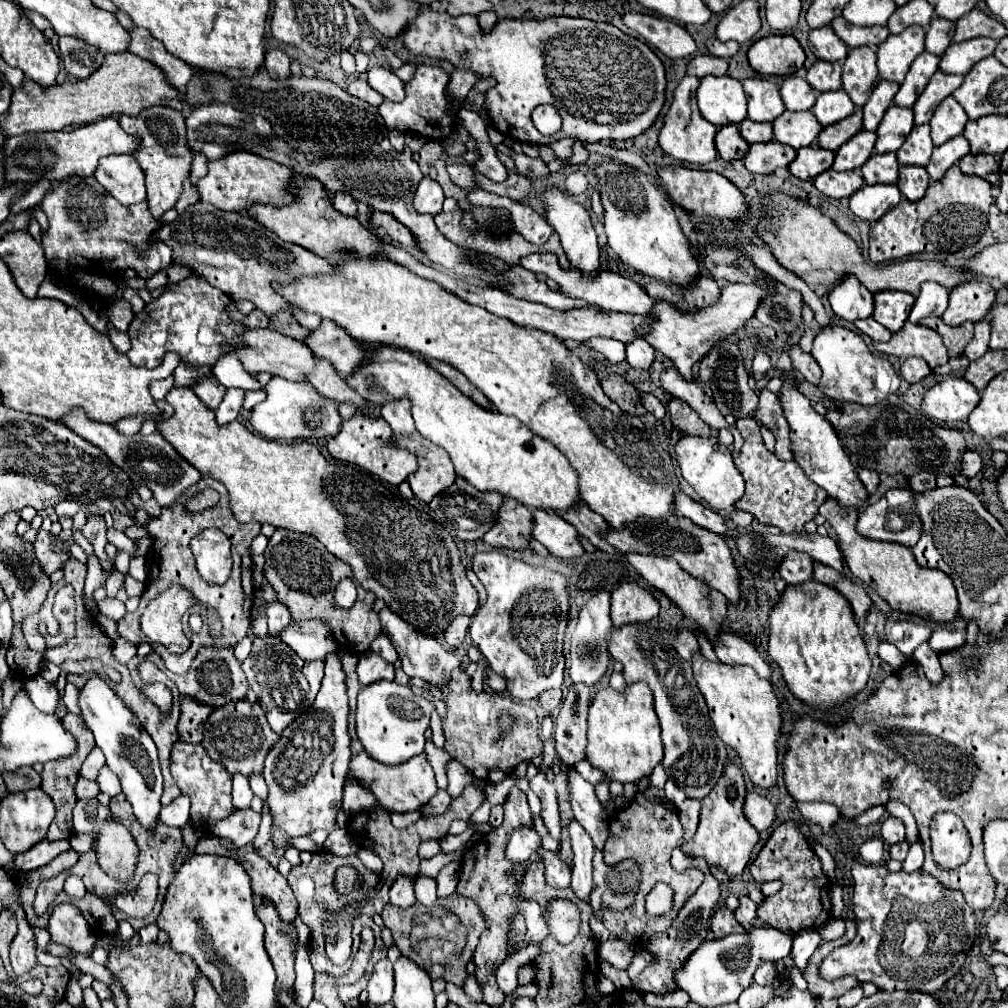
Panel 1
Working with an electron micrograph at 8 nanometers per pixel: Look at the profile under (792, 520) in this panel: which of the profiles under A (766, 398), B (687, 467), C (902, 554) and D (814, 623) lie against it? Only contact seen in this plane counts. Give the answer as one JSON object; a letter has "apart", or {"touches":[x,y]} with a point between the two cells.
{"A":{"touches":[781,459]},"B":{"touches":[742,479]},"C":{"touches":[820,504]},"D":"apart"}

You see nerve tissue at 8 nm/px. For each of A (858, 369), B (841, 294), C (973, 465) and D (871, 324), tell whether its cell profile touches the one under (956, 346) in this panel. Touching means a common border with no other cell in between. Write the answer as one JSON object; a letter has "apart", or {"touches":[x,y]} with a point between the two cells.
{"A":"apart","B":"apart","C":"apart","D":"apart"}

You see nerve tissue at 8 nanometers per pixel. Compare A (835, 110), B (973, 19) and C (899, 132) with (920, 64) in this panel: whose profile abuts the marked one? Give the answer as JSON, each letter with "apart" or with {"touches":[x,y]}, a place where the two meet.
{"A":"apart","B":"apart","C":{"touches":[902,106]}}

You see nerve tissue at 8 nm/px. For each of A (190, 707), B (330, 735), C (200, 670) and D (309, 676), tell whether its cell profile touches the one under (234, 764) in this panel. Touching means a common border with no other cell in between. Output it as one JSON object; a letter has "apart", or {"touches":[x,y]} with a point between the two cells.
{"A":{"touches":[204,726]},"B":{"touches":[268,752]},"C":{"touches":[228,703]},"D":{"touches":[267,719]}}

